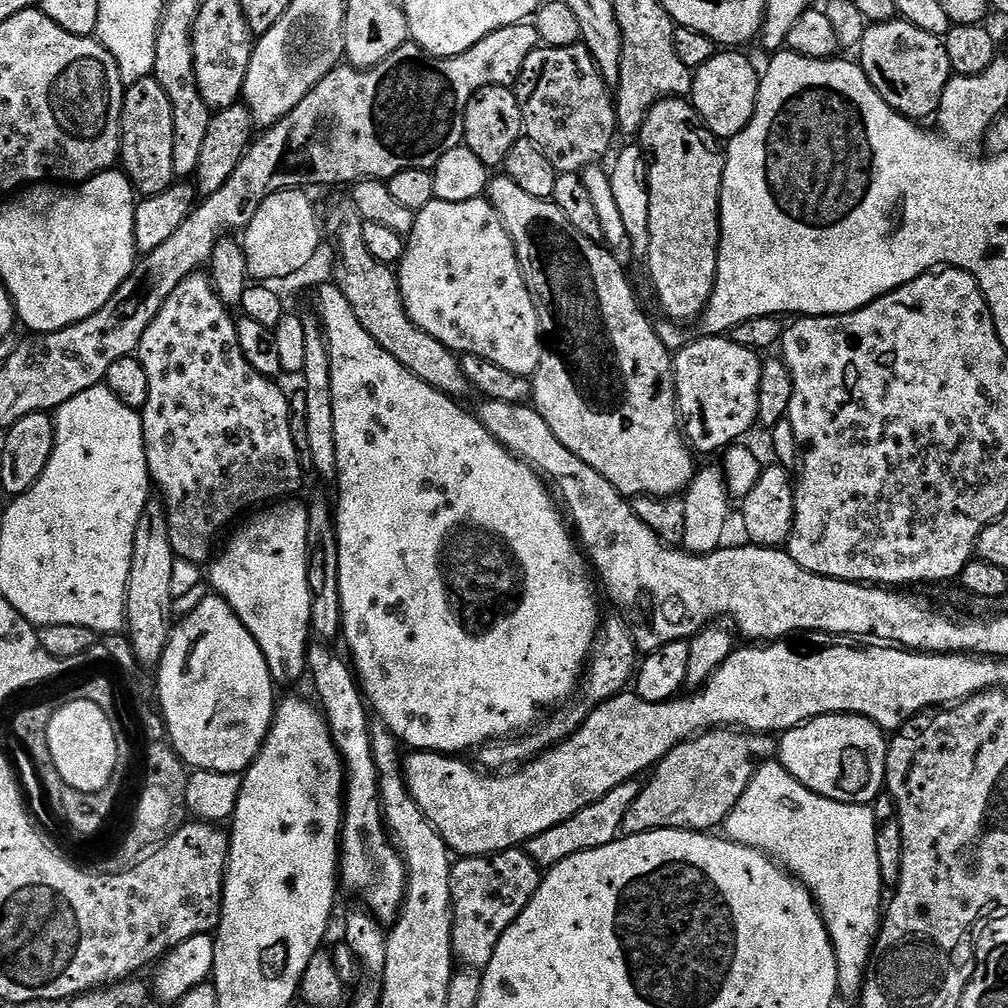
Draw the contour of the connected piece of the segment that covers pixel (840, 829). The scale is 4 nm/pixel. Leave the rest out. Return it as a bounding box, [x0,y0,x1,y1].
[722,762,886,1001]

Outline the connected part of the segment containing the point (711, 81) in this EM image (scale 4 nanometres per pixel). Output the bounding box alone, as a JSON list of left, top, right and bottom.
[690,50,760,142]

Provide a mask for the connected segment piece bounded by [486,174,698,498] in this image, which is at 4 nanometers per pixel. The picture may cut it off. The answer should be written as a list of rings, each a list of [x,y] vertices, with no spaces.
[[[496,174],[489,179],[486,191],[486,198],[498,210],[510,238],[514,242],[516,257],[522,270],[522,278],[526,282],[526,290],[530,290],[530,298],[536,307],[536,313],[540,315],[540,334],[542,337],[542,347],[540,350],[540,365],[538,370],[531,377],[532,399],[536,412],[546,418],[546,426],[554,430],[554,438],[570,450],[570,454],[578,454],[586,466],[598,470],[610,486],[614,486],[626,497],[635,498],[637,496],[680,496],[688,487],[688,483],[696,477],[698,471],[697,457],[693,449],[682,435],[682,425],[680,422],[680,410],[676,406],[676,375],[672,369],[674,359],[662,339],[655,333],[653,321],[644,313],[644,308],[640,305],[640,300],[636,297],[636,292],[632,289],[632,284],[628,281],[628,276],[624,273],[624,268],[615,260],[613,253],[609,251],[603,243],[586,238],[586,234],[578,234],[570,222],[566,222],[566,214],[558,210],[558,206],[551,200],[539,200],[534,198],[534,194],[526,194],[526,190],[521,190],[518,182],[514,182],[509,176]]]

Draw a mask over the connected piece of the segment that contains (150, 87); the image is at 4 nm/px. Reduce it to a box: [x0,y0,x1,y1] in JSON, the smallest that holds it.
[119,75,177,197]

